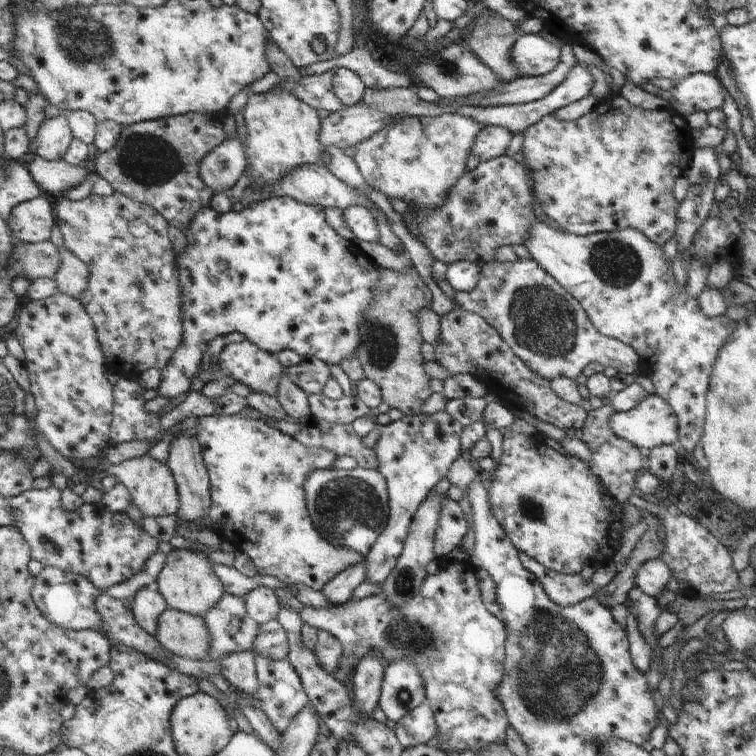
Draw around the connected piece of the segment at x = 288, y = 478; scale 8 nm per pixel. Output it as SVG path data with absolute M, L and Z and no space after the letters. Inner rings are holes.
M241 414L235 416L209 416L199 418L195 436L203 446L203 456L209 466L213 484L213 506L207 524L219 532L225 540L225 548L237 548L249 556L261 576L273 576L287 586L309 586L323 592L333 578L361 564L365 558L351 548L333 546L315 526L305 496L305 482L315 470L333 470L337 454L329 450L309 448L295 436L267 424L265 420L247 420Z

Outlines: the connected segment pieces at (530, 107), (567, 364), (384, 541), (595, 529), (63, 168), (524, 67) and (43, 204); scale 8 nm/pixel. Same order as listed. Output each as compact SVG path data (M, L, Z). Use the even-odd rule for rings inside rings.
M575 62L571 66L571 70L565 74L565 80L559 82L547 96L543 96L537 102L531 104L519 104L519 106L499 106L499 108L473 108L473 106L461 106L461 104L433 104L433 102L425 102L415 88L383 88L383 90L369 90L365 92L365 104L373 106L381 112L387 112L391 116L411 116L411 118L435 118L435 116L443 116L443 114L463 114L469 118L479 120L483 126L497 126L497 128L507 128L511 134L517 134L521 130L527 130L529 126L537 124L543 116L553 114L555 110L569 106L585 96L591 94L591 86L593 86L593 76L587 72L587 66L581 62Z
M495 260L485 264L479 286L473 292L459 292L457 300L463 304L463 310L483 316L511 352L543 380L575 380L589 364L601 364L623 374L639 374L635 350L599 334L579 302L535 260L517 260L511 264Z
M437 412L433 416L419 414L419 416L405 416L399 422L379 426L381 438L375 444L379 454L379 472L389 480L389 504L391 504L391 518L389 528L381 538L377 540L377 546L369 552L369 582L387 582L387 578L395 572L395 566L399 564L405 542L411 534L411 524L415 520L417 510L421 504L431 496L435 486L449 476L453 464L457 458L461 458L463 452L463 432L465 426L455 420L447 412Z
M503 430L503 454L489 474L487 502L491 514L503 526L517 552L525 552L529 558L537 558L541 566L565 576L577 576L587 564L603 566L611 562L611 556L623 546L623 532L639 524L645 518L645 510L639 510L629 502L623 508L605 492L605 486L599 484L599 478L591 470L593 468L589 468L587 462L555 452L537 436L523 438L511 430Z
M35 158L35 162L31 166L27 166L35 178L37 184L41 184L41 188L47 194L65 194L71 188L75 188L79 182L83 182L85 172L81 172L79 168L71 166L65 160L45 160L45 158Z
M519 34L513 44L511 58L517 64L517 70L525 78L535 78L549 74L561 60L559 42L547 34Z
M39 196L31 202L23 202L13 210L9 226L11 232L25 244L49 242L53 226L57 226L57 216L53 214L51 198Z

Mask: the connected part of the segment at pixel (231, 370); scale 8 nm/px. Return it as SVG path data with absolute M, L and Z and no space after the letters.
M253 340L227 344L215 362L223 374L249 386L253 392L271 394L275 398L279 396L277 392L287 368L275 354L263 350Z

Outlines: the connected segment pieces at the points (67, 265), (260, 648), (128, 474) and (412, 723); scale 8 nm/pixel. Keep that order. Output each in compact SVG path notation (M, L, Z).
M61 248L61 252L63 252L63 264L53 280L57 280L63 294L81 298L89 288L89 276L91 276L89 266L81 258L77 258L69 248Z
M271 620L269 624L261 626L261 632L255 642L255 652L275 660L287 660L291 654L291 640L289 632L279 620Z
M145 454L143 458L135 458L117 466L107 466L105 476L119 478L121 484L125 484L133 496L133 504L139 508L139 512L145 518L165 518L165 516L177 516L181 510L181 490L177 486L177 478L173 476L173 470L167 464L161 464L151 454Z
M425 704L425 706L419 706L417 710L413 710L411 714L407 714L397 724L395 734L405 750L425 746L429 740L435 738L435 734L439 734L437 716L433 712L433 706Z

